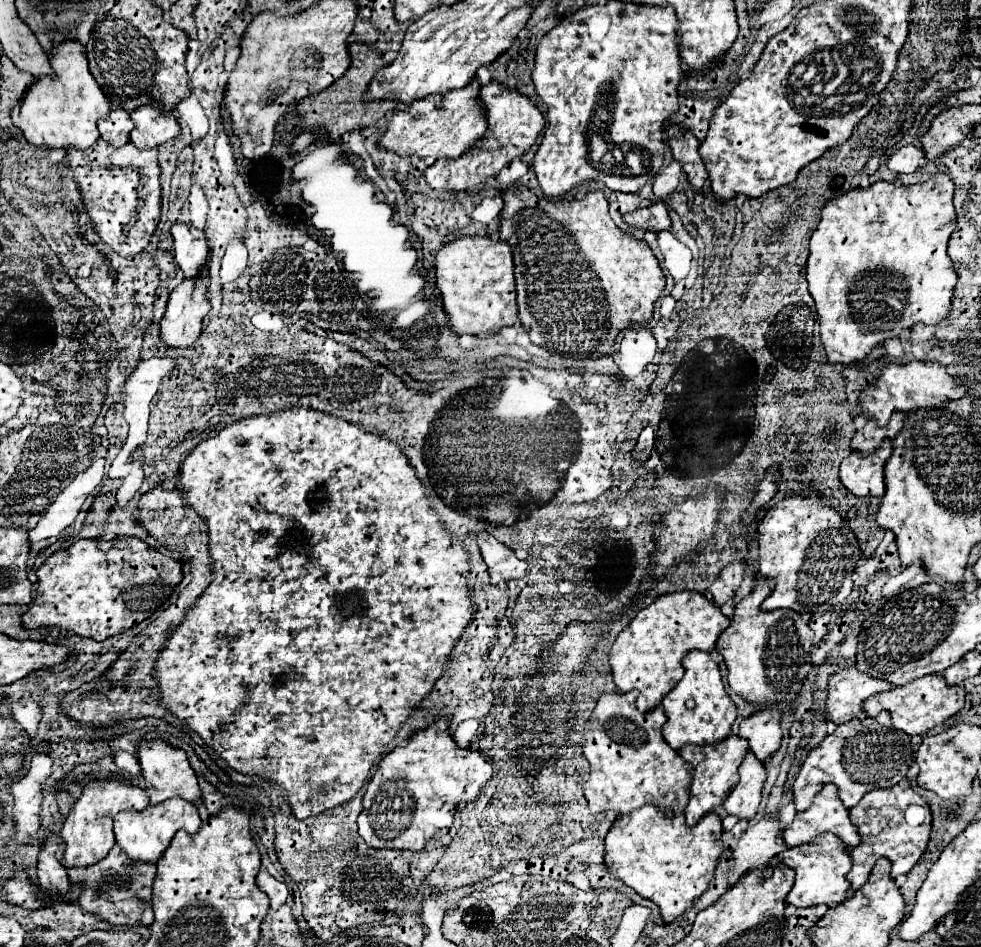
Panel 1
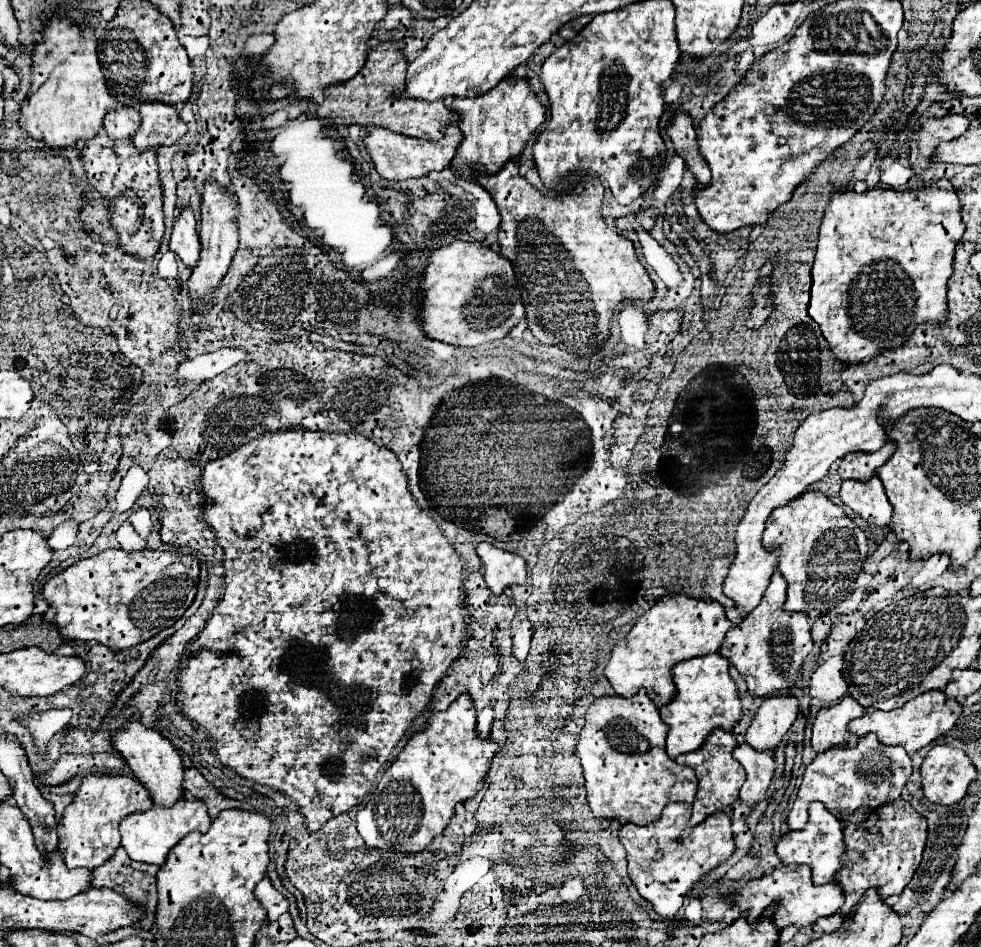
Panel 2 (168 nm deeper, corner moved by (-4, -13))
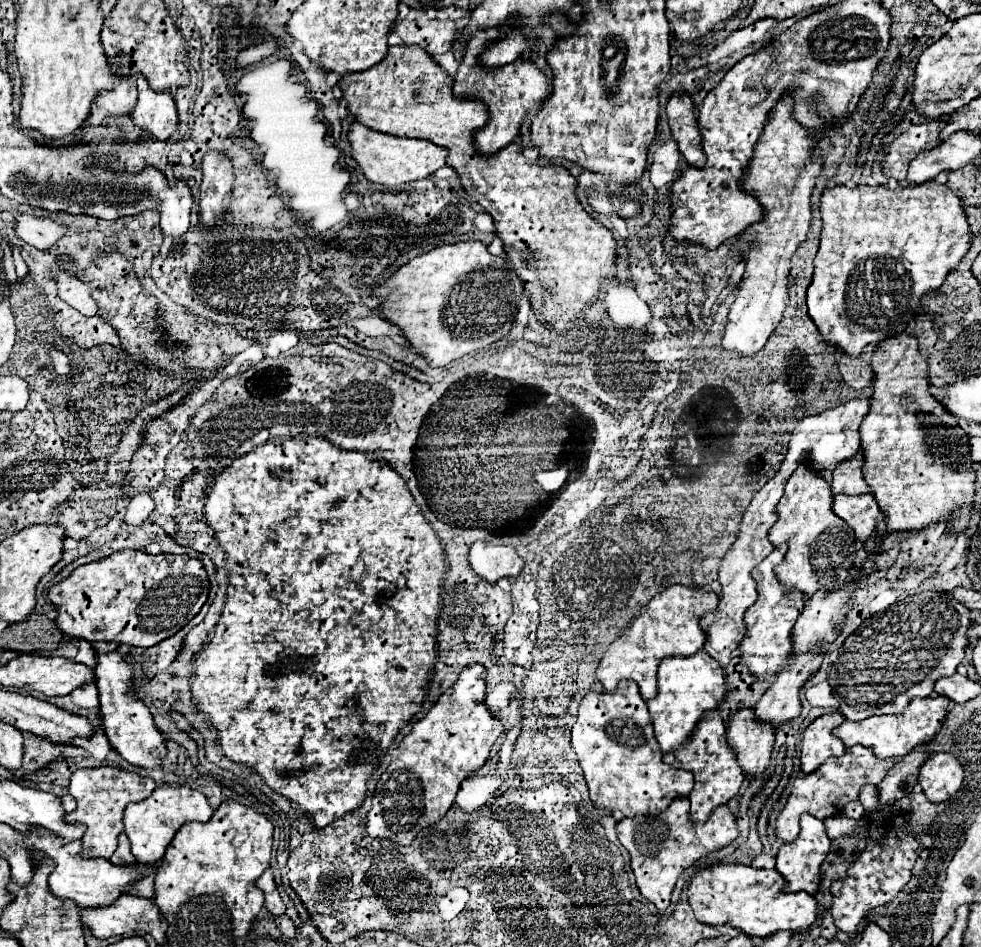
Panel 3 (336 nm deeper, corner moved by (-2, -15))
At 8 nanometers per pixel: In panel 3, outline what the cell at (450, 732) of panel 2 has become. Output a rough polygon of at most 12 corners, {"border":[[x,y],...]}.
{"border":[[470,664],[398,746],[366,836],[408,846],[504,732]]}

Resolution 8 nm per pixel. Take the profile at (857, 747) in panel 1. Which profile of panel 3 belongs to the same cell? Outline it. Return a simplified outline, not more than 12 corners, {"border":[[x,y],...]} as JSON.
{"border":[[856,744],[800,772],[776,820],[784,842],[804,812],[820,820],[878,786],[894,760]]}

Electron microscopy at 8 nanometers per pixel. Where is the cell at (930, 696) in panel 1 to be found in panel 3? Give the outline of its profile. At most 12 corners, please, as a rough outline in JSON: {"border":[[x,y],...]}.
{"border":[[944,696],[834,728],[850,748],[902,758],[944,726]]}

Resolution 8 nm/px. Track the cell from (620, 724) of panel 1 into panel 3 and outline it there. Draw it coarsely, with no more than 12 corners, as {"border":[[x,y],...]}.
{"border":[[638,686],[588,692],[572,748],[590,800],[628,818],[692,792]]}

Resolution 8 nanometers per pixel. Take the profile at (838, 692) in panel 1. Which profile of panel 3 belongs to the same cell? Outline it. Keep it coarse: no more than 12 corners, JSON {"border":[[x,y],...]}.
{"border":[[840,712],[816,718],[802,736],[802,772],[814,772],[846,746],[832,730]]}

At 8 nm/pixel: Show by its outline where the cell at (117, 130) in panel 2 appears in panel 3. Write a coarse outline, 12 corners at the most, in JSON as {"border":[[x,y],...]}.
{"border":[[134,80],[100,92],[96,106],[108,116],[130,116],[136,106]]}

